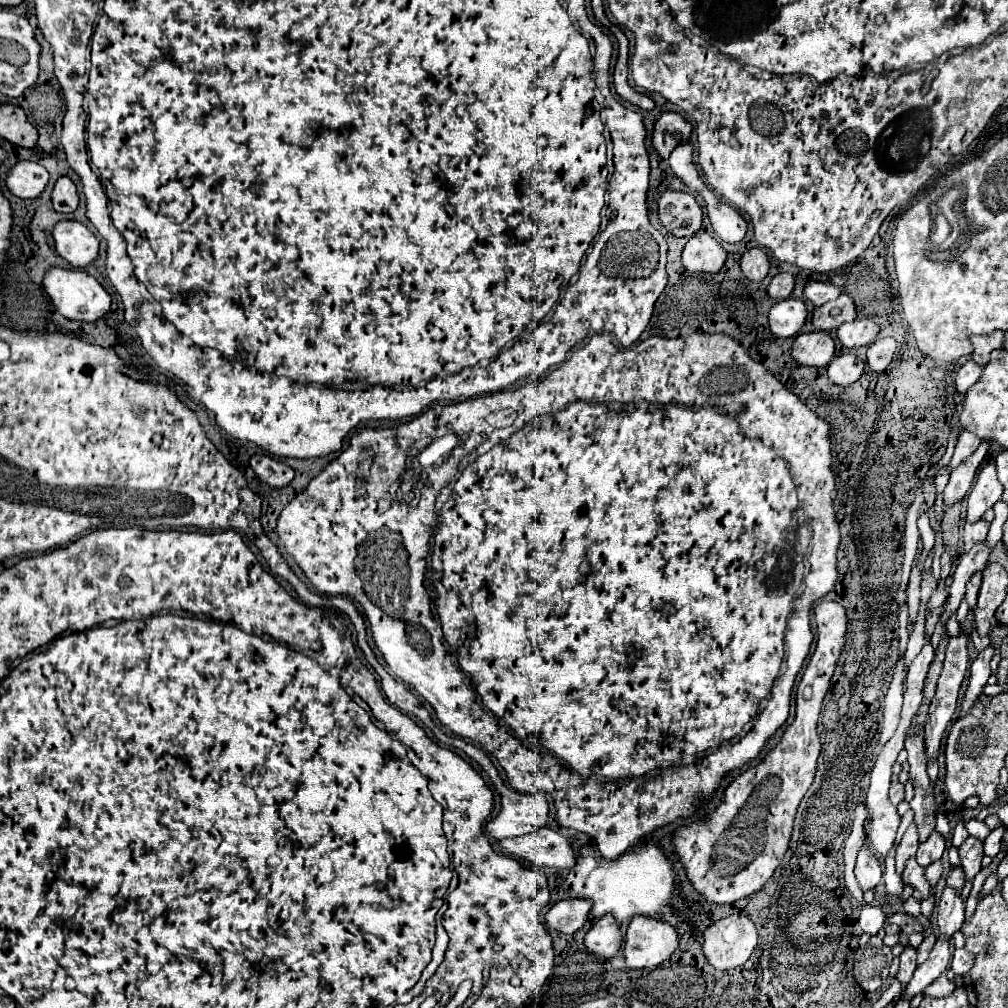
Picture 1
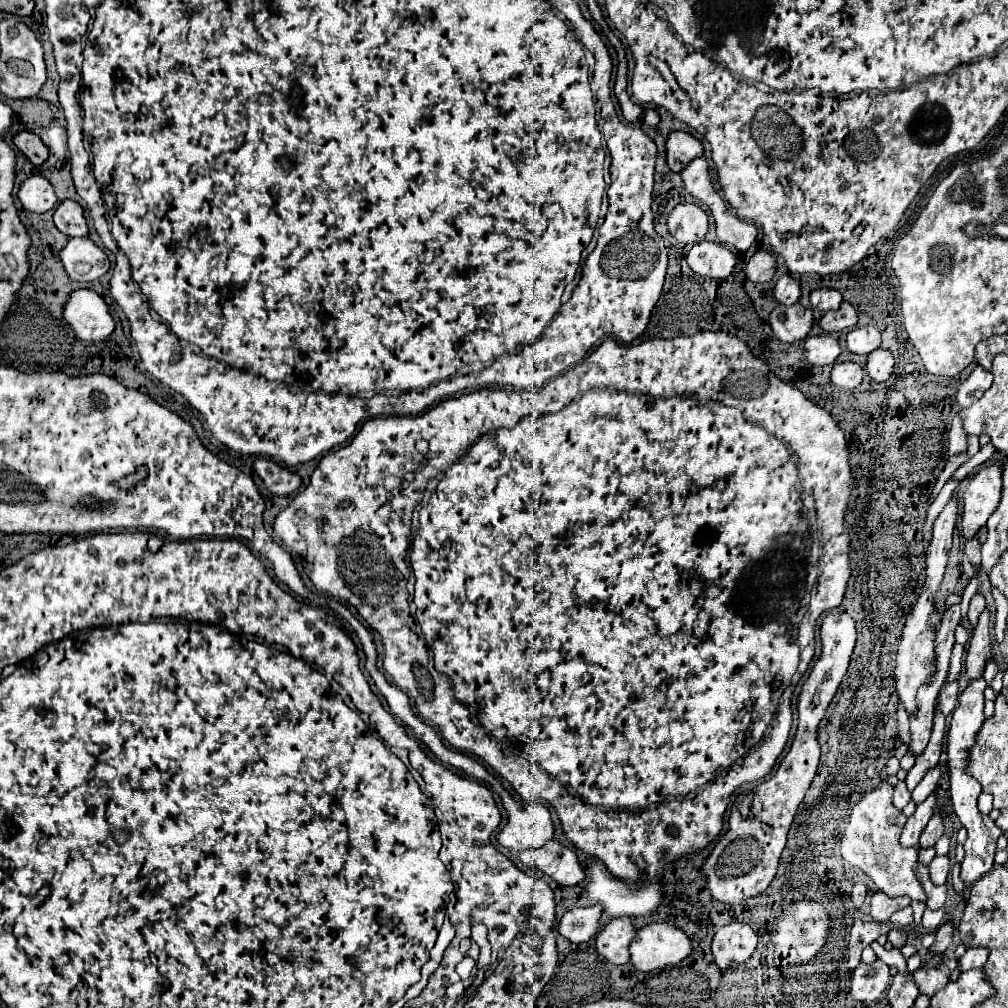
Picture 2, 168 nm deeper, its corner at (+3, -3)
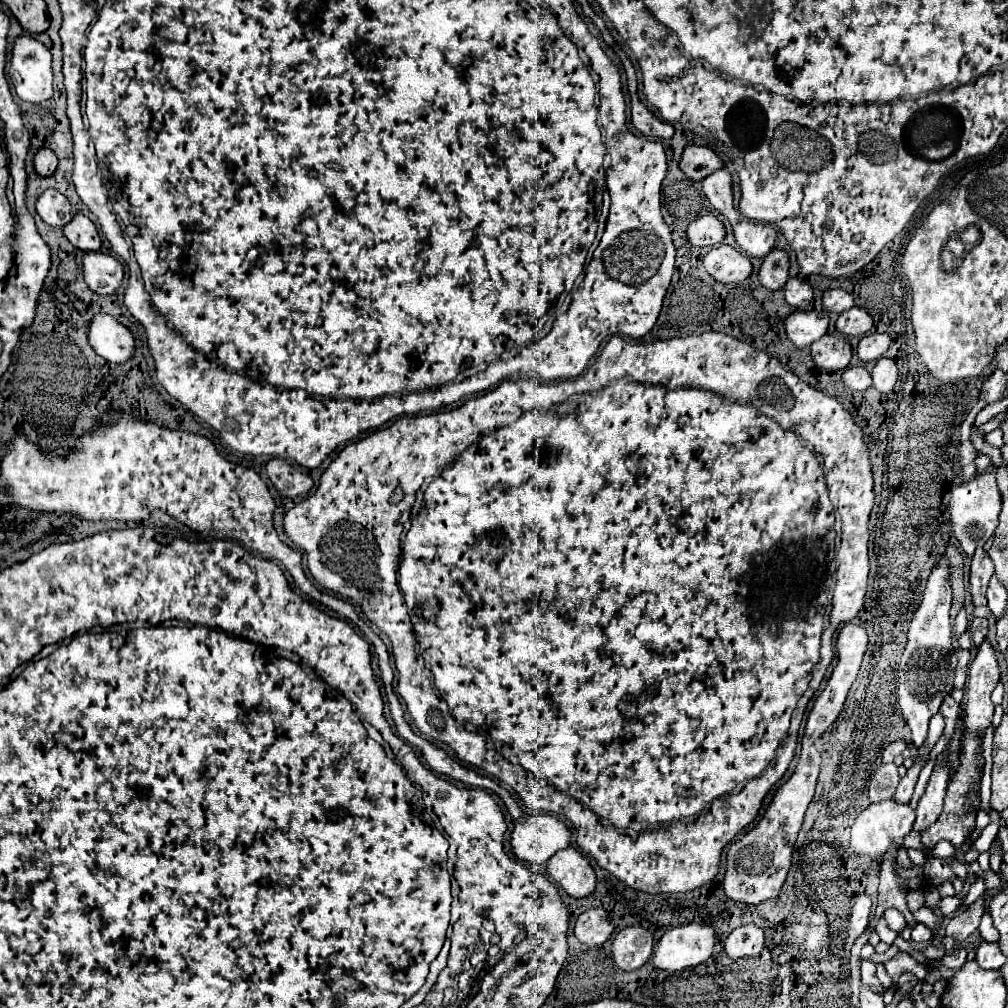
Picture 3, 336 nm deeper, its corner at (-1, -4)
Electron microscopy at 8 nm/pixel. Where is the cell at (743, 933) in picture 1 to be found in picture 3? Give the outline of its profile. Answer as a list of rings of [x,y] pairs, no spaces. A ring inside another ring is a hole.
[[[757,925],[737,927],[725,939],[725,953],[731,959],[759,955],[761,949],[763,949],[763,931]]]

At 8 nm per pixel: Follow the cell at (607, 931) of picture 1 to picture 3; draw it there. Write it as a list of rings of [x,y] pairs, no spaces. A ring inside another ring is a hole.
[[[641,925],[625,927],[613,935],[613,959],[619,969],[635,971],[653,953],[653,933]]]

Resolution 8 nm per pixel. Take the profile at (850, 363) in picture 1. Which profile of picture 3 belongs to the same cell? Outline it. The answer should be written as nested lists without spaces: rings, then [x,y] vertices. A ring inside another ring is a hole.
[[[847,367],[843,371],[843,383],[853,391],[865,391],[871,387],[871,375],[863,367]]]

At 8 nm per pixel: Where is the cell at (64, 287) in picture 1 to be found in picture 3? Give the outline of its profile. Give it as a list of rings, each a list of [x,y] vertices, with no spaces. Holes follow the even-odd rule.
[[[107,313],[93,315],[87,337],[97,355],[111,363],[125,363],[135,349],[131,331]]]

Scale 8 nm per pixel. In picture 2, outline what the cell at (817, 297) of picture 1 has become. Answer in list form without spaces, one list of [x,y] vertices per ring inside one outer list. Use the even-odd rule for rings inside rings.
[[[817,288],[811,292],[811,306],[821,310],[821,312],[829,312],[839,308],[843,302],[841,292],[833,290],[833,288]]]

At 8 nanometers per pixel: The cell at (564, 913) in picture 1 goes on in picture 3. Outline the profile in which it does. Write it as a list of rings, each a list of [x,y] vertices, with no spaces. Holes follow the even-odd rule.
[[[589,909],[585,913],[581,913],[575,921],[575,937],[589,947],[601,947],[615,931],[613,921],[609,919],[609,915],[603,909]]]

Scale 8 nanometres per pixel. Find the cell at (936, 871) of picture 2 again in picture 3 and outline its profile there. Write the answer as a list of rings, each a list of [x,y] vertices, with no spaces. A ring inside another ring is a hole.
[[[1003,819],[991,822],[985,827],[979,838],[970,845],[970,849],[976,849],[980,853],[989,850],[1001,826],[1005,826],[1005,820]]]

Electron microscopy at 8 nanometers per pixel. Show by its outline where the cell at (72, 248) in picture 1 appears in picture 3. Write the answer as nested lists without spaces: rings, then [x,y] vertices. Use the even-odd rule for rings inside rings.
[[[101,251],[83,253],[83,277],[91,291],[109,295],[115,293],[123,279],[123,265]]]

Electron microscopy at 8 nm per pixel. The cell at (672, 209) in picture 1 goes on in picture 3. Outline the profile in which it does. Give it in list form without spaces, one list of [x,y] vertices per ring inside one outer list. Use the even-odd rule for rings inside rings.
[[[713,215],[697,217],[697,219],[691,221],[689,227],[687,227],[687,239],[689,239],[691,245],[713,247],[713,245],[717,245],[723,237],[725,237],[723,223],[721,223],[717,217],[713,217]]]

